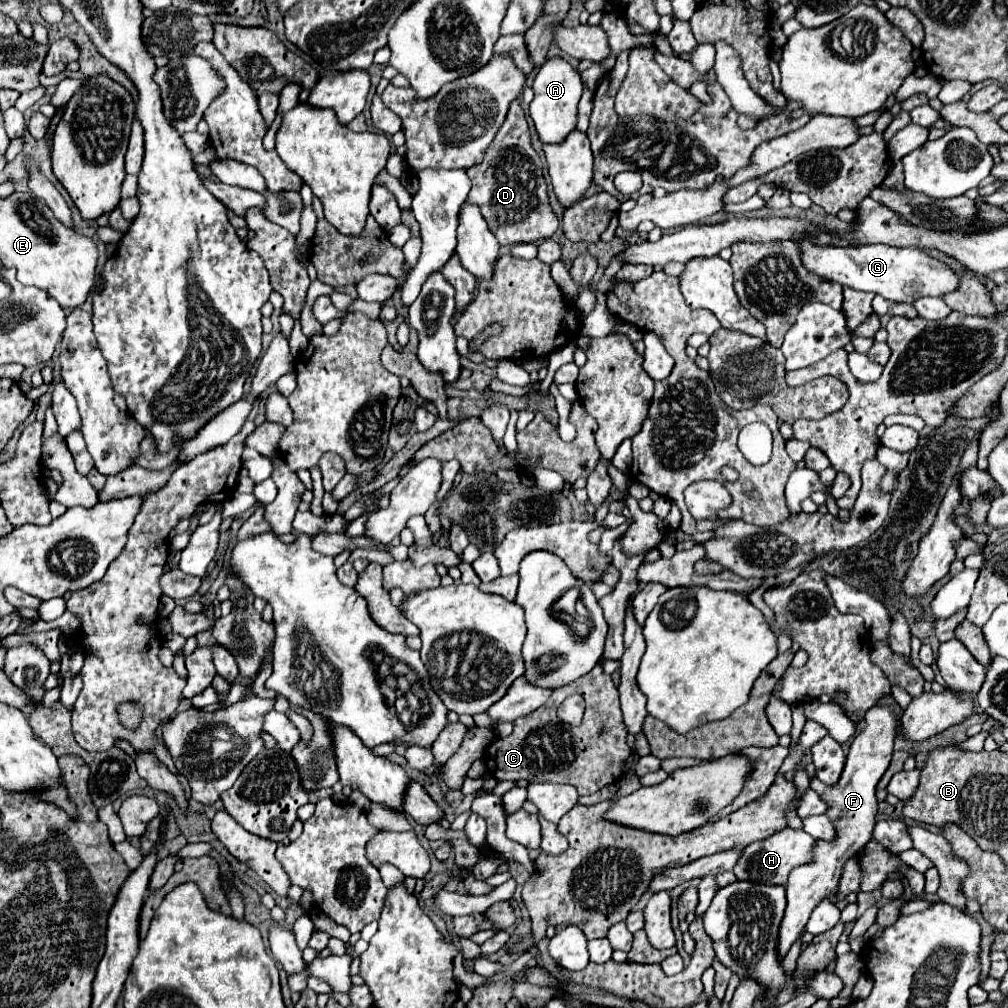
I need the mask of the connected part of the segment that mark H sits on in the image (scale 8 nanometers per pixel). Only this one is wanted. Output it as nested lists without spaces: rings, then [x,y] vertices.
[[[785,827],[783,831],[775,833],[773,837],[755,841],[745,847],[743,857],[735,865],[735,875],[741,881],[753,881],[753,883],[767,883],[767,885],[785,885],[789,873],[805,863],[813,861],[813,847],[815,839],[805,831],[795,831],[791,827]]]

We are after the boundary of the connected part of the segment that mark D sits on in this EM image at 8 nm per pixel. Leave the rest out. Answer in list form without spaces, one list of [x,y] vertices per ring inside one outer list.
[[[517,99],[511,103],[507,119],[497,131],[495,141],[489,145],[485,159],[479,165],[467,169],[467,175],[473,181],[467,203],[477,205],[481,209],[499,245],[539,243],[543,239],[553,237],[553,233],[559,229],[559,219],[551,211],[547,199],[543,165],[539,155],[531,147],[529,127]]]

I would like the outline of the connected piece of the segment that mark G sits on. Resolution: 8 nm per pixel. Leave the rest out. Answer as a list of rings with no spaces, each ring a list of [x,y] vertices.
[[[797,241],[803,253],[803,265],[829,281],[841,283],[855,291],[869,291],[895,303],[913,303],[919,297],[943,297],[959,289],[959,275],[939,257],[923,249],[897,249],[889,245],[865,247],[833,247],[813,245],[811,241]]]

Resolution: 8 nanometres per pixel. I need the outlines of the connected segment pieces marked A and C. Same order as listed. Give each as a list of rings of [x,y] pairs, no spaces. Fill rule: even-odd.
[[[561,57],[549,59],[537,73],[533,81],[533,91],[535,99],[529,105],[531,119],[535,123],[535,129],[539,133],[541,143],[561,143],[567,139],[567,133],[575,131],[577,127],[577,105],[583,93],[583,83],[579,73]]]
[[[597,665],[589,675],[567,685],[567,689],[557,689],[543,707],[517,719],[509,737],[495,737],[485,749],[483,761],[497,781],[525,779],[531,783],[569,783],[579,795],[591,795],[621,779],[623,763],[629,755],[631,749],[627,745],[627,727],[623,725],[619,707],[619,691],[611,675],[603,673],[603,665]],[[573,693],[585,699],[585,715],[577,727],[557,717],[557,705]]]

